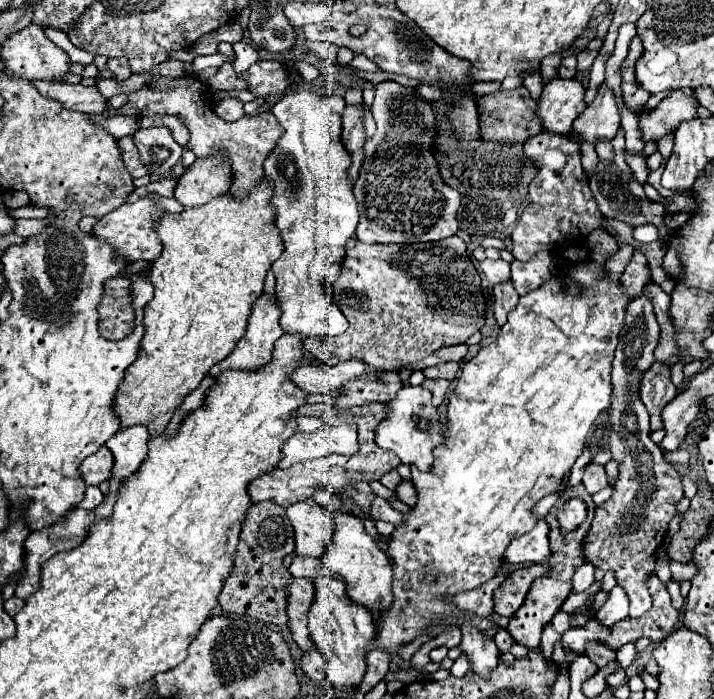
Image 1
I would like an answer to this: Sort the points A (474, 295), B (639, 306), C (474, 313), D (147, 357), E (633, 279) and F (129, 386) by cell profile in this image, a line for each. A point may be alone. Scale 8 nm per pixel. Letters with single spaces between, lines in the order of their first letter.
A C
B
D F
E

